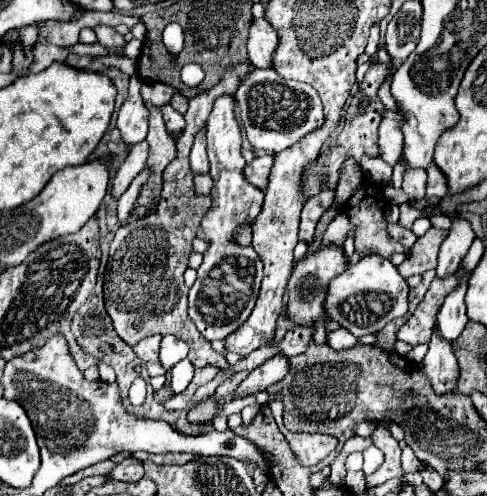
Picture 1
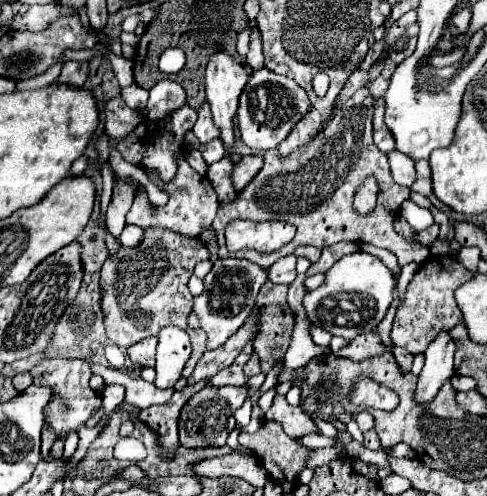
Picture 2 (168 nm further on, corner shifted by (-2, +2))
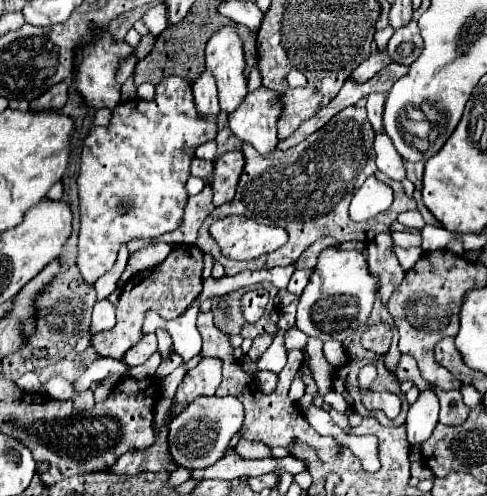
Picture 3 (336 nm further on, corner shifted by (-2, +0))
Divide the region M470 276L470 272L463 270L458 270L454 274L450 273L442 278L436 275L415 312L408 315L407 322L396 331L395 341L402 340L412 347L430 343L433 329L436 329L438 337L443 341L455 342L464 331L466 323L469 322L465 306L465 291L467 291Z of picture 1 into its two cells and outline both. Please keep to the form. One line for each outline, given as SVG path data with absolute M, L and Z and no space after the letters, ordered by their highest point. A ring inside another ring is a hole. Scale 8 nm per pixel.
M458 270L456 276L459 279L459 285L442 303L435 322L438 337L449 343L458 339L466 323L469 322L465 306L465 291L467 291L471 273Z
M450 273L442 278L436 275L415 312L408 315L407 322L396 331L395 341L402 340L412 347L430 343L438 311L447 296L452 290L457 289L458 285L459 279L456 273Z

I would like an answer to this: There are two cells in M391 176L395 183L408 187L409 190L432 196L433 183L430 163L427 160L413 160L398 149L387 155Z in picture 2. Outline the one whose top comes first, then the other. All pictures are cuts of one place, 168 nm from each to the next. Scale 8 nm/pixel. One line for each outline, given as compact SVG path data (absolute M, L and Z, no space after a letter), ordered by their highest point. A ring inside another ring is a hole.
M394 149L387 155L387 163L390 165L391 176L395 183L411 188L415 182L415 160Z
M427 160L415 161L415 182L409 190L423 194L423 196L432 196L433 183L430 163Z

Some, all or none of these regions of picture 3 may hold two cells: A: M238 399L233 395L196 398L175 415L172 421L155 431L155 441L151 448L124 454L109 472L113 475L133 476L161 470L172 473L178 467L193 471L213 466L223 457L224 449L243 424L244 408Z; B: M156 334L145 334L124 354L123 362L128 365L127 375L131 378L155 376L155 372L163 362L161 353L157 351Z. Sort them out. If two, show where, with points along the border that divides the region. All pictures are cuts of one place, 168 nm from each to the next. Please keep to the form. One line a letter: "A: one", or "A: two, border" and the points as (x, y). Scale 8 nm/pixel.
A: two, border (168, 424), (166, 436), (167, 449), (169, 456), (179, 466)
B: two, border (157, 351), (154, 351), (142, 363), (129, 367)

